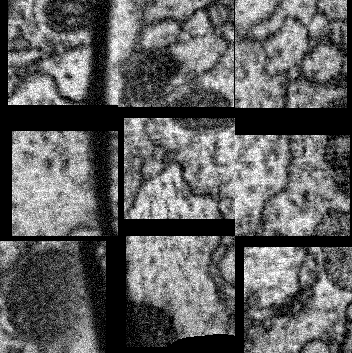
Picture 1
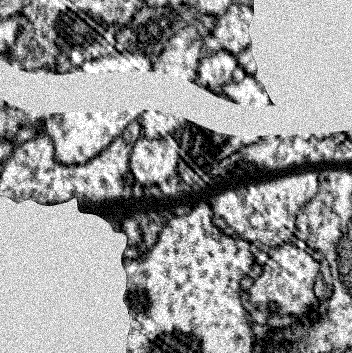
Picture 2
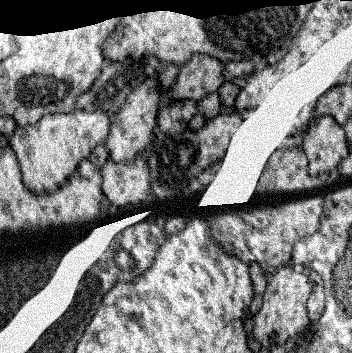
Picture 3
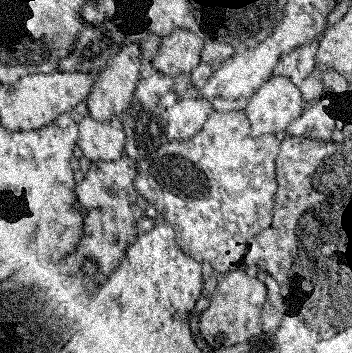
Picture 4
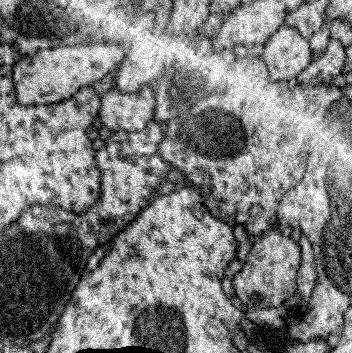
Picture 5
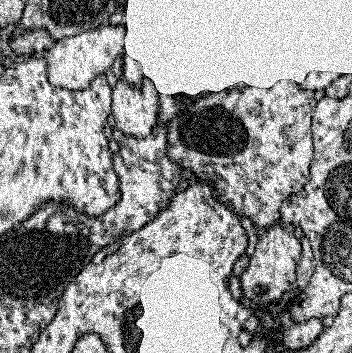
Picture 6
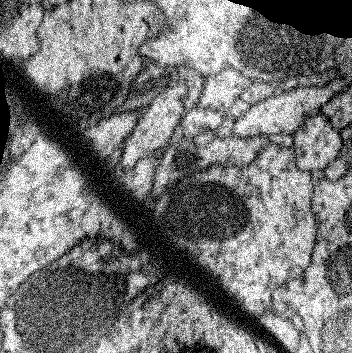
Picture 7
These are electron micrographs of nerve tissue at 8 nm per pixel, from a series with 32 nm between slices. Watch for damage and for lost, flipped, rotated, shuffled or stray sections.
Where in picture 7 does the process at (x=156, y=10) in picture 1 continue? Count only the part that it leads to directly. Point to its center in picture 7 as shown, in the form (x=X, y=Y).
(x=223, y=90)

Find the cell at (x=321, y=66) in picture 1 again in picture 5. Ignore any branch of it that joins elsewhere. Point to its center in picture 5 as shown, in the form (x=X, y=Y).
(x=321, y=72)

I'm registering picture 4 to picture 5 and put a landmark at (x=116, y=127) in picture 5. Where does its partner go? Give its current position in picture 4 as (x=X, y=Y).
(x=95, y=156)

